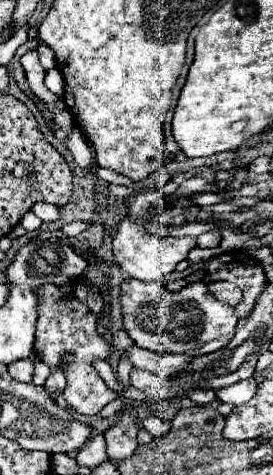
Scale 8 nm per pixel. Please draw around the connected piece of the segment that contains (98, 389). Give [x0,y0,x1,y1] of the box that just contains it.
[35,279,117,415]

